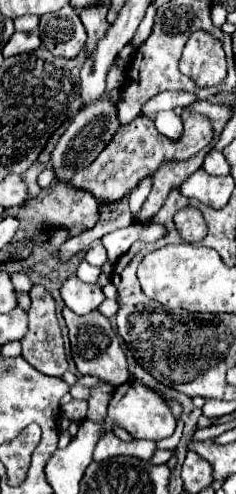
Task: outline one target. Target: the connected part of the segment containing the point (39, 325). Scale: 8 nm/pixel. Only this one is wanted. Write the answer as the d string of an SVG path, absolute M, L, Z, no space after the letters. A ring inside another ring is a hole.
M33 284L29 290L31 296L31 308L29 308L29 330L27 334L21 338L21 346L23 346L23 358L37 368L39 372L47 374L47 376L63 376L67 372L67 358L65 358L65 350L63 350L63 338L61 338L61 328L55 316L55 302L51 298L51 294L45 290L45 286Z

